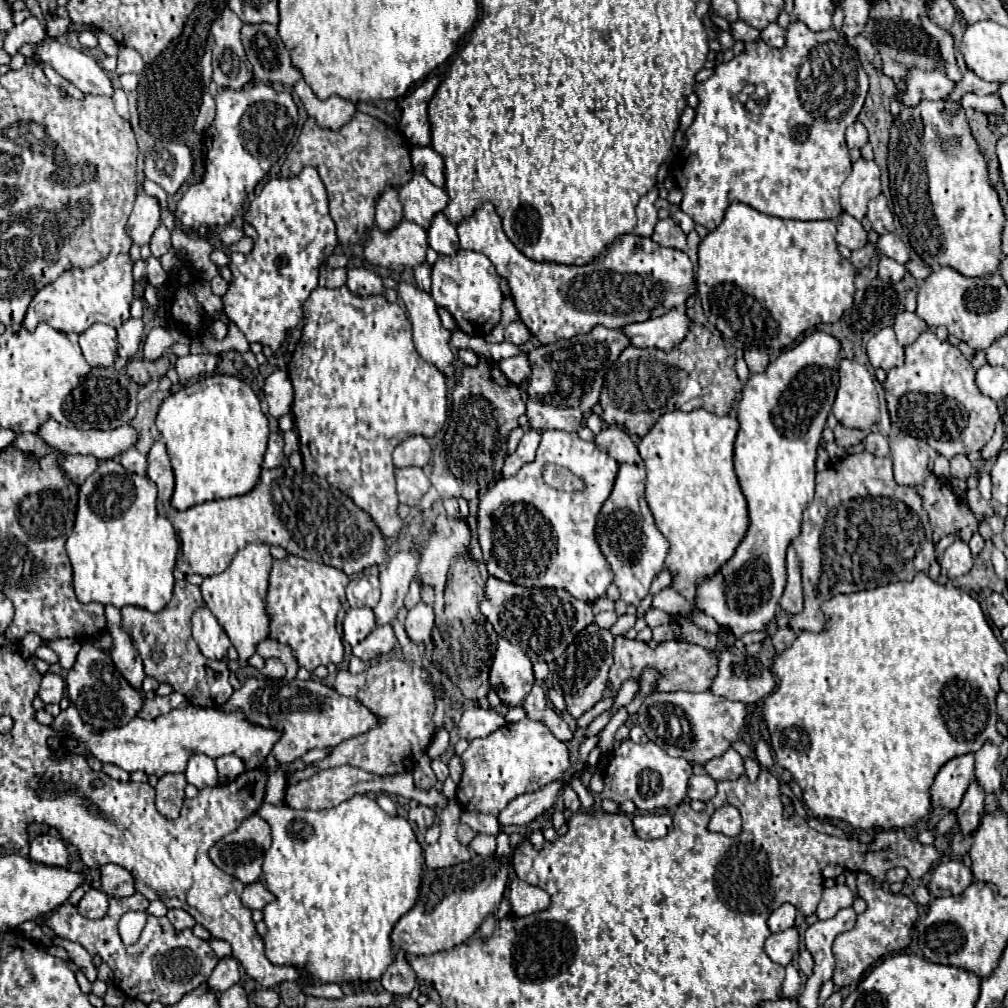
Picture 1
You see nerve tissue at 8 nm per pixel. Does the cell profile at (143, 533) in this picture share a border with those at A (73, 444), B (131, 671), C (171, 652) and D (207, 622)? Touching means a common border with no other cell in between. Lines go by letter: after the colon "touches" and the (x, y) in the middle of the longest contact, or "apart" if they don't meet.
A: touches (108, 458)
B: touches (114, 605)
C: touches (147, 608)
D: apart

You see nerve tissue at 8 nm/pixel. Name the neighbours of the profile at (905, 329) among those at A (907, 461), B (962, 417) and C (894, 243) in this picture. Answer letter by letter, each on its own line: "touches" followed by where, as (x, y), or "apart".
A: apart
B: touches (918, 336)
C: apart

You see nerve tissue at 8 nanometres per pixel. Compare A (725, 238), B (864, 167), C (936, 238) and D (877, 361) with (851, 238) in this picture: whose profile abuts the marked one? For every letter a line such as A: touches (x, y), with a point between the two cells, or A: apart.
A: touches (836, 234)
B: touches (852, 216)
C: apart
D: apart

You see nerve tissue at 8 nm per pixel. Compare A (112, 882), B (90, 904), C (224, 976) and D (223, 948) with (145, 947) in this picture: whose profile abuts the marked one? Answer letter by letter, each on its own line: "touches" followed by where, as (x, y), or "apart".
A: touches (122, 896)
B: touches (93, 918)
C: touches (212, 970)
D: touches (211, 949)

